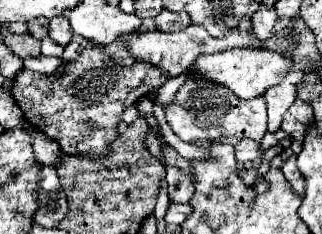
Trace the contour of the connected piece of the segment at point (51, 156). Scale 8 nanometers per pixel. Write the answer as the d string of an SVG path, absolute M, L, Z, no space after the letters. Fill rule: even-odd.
M24 124L24 128L28 128L30 132L32 132L32 148L34 148L34 158L36 158L36 162L40 162L40 164L48 164L48 166L58 166L58 162L60 162L60 146L54 142L54 140L50 140L48 136L44 136L44 134L40 134L40 132L36 132L32 126L28 126L28 124Z

